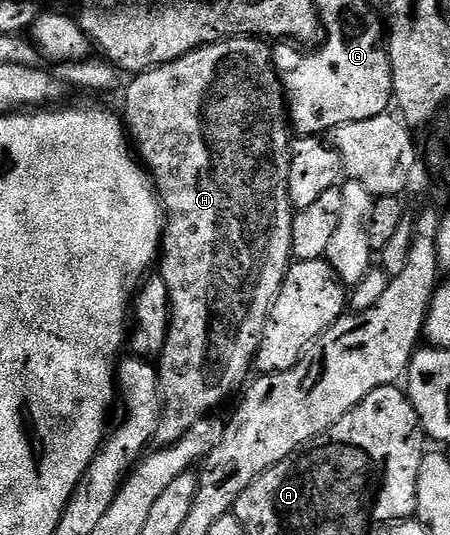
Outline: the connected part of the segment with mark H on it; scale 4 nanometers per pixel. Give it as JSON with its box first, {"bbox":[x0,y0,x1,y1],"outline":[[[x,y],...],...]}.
{"bbox":[121,36,295,448],"outline":[[[258,36],[220,38],[219,41],[211,42],[207,46],[198,46],[195,50],[191,50],[185,56],[181,56],[169,64],[161,64],[157,68],[146,70],[143,74],[134,75],[126,83],[125,93],[122,95],[124,98],[121,117],[125,123],[125,129],[137,151],[140,163],[145,167],[157,191],[159,205],[163,208],[165,219],[161,257],[157,262],[157,270],[165,280],[165,288],[169,290],[171,323],[169,324],[169,336],[165,340],[165,348],[157,359],[161,413],[153,442],[159,448],[171,446],[184,438],[204,418],[214,415],[216,413],[214,410],[235,389],[238,391],[248,381],[247,369],[249,371],[252,369],[253,359],[259,347],[259,338],[263,334],[271,305],[275,303],[277,292],[287,275],[287,268],[293,261],[291,237],[293,236],[295,215],[287,187],[293,134],[289,129],[288,119],[285,117],[285,99],[275,65],[271,59],[271,52],[272,47]]]}

